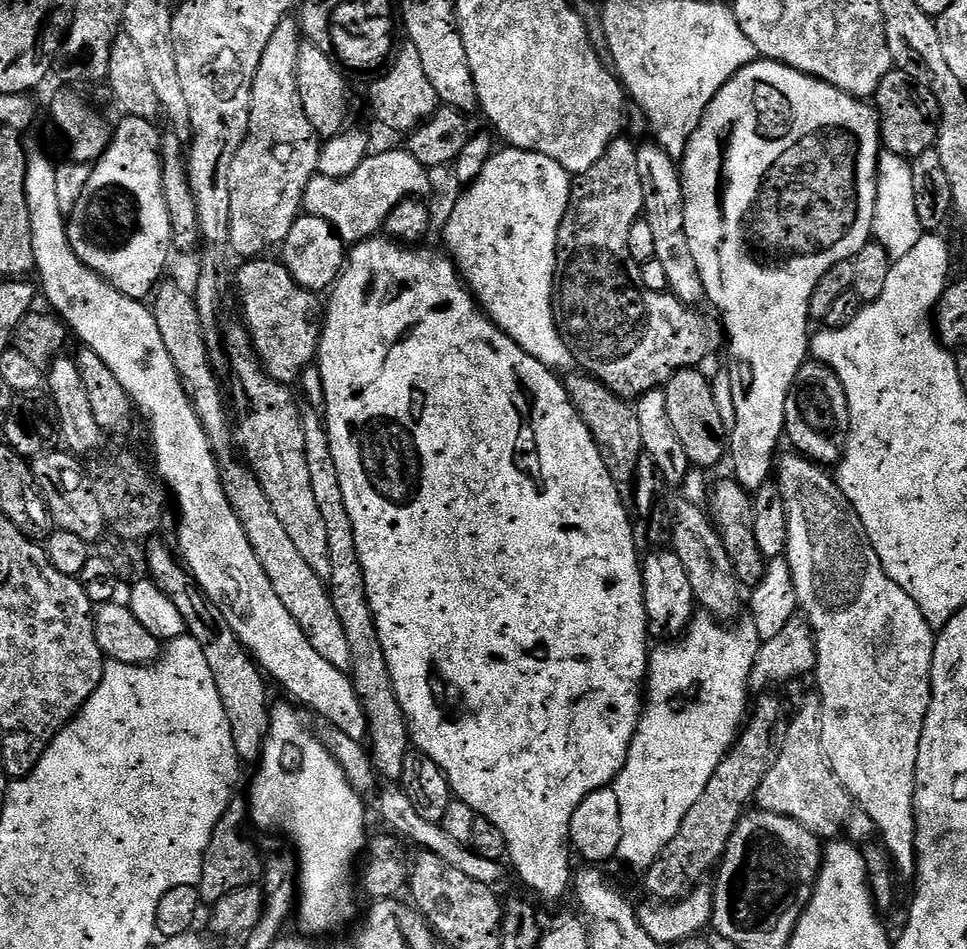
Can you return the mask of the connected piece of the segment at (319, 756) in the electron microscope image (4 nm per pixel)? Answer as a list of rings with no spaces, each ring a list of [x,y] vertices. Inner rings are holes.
[[[287,703],[271,705],[268,741],[264,744],[264,752],[255,769],[256,777],[252,780],[250,820],[257,829],[273,828],[274,831],[285,832],[290,839],[296,840],[294,855],[298,861],[300,899],[298,920],[300,916],[308,932],[328,932],[339,924],[350,923],[356,912],[356,904],[352,901],[352,867],[355,866],[360,852],[362,856],[370,840],[368,812],[364,809],[365,797],[352,787],[327,744],[313,729],[312,733],[304,725],[304,720],[300,717],[301,709],[295,703]]]

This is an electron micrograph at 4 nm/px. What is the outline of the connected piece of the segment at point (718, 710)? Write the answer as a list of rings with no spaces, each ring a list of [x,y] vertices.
[[[700,610],[692,617],[692,622],[688,625],[688,631],[683,636],[673,639],[671,642],[661,643],[659,645],[661,648],[653,647],[651,649],[648,661],[648,675],[646,677],[646,699],[640,717],[640,725],[636,727],[636,733],[628,751],[628,760],[624,763],[622,770],[617,774],[614,781],[614,787],[618,794],[618,806],[622,810],[622,842],[620,843],[618,856],[621,861],[624,859],[632,868],[641,868],[641,870],[651,868],[656,859],[666,850],[667,844],[678,834],[679,827],[682,826],[686,814],[690,814],[690,808],[698,802],[698,798],[702,798],[710,778],[713,778],[719,764],[722,763],[724,757],[728,755],[737,741],[738,733],[745,723],[746,713],[750,708],[748,696],[750,697],[752,671],[756,665],[756,659],[760,653],[762,643],[755,622],[751,618],[744,619],[741,619],[735,626],[725,626],[711,612]]]

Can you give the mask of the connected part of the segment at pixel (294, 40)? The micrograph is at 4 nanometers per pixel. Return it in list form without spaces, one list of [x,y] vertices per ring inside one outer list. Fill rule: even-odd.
[[[287,16],[271,35],[262,61],[254,76],[248,111],[248,131],[243,133],[240,147],[236,149],[230,166],[230,242],[233,253],[240,258],[260,258],[267,248],[283,245],[290,234],[290,226],[302,215],[306,186],[320,171],[322,137],[314,130],[301,102],[297,86],[297,60],[302,43],[301,25]]]

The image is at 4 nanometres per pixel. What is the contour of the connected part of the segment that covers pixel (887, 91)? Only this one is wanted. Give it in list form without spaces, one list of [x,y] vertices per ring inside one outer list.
[[[893,70],[886,74],[886,78],[882,78],[874,97],[874,111],[880,121],[880,138],[887,151],[905,158],[914,158],[936,147],[936,99],[927,84],[919,84],[907,71]]]

